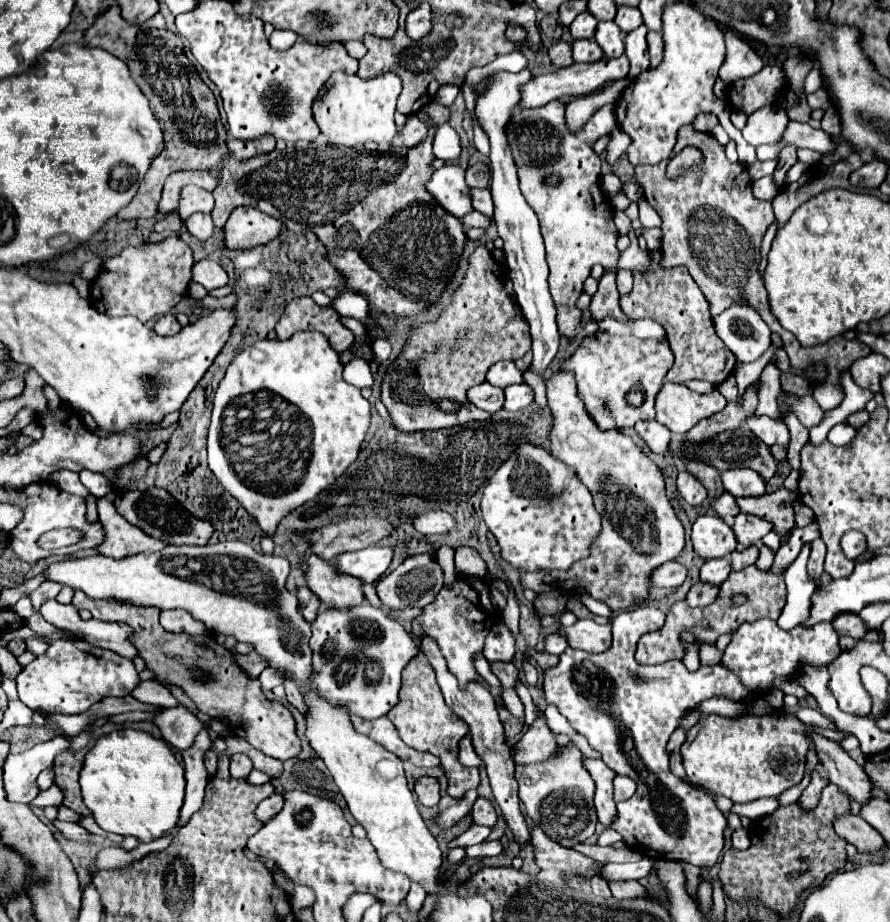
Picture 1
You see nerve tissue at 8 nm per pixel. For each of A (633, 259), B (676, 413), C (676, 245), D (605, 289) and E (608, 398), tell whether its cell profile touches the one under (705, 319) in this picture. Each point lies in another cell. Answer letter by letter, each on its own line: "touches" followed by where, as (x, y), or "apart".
A: touches (649, 269)
B: touches (674, 382)
C: touches (691, 278)
D: touches (621, 309)
E: touches (674, 357)

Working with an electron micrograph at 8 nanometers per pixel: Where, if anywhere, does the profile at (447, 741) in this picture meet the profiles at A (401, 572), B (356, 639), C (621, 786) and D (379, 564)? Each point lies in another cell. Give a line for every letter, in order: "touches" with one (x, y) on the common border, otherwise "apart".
A: apart
B: touches (401, 681)
C: apart
D: apart

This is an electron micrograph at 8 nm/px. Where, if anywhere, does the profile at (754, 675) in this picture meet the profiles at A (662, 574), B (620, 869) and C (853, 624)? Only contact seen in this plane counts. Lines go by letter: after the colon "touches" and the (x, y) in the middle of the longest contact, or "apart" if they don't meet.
A: apart
B: apart
C: touches (834, 630)

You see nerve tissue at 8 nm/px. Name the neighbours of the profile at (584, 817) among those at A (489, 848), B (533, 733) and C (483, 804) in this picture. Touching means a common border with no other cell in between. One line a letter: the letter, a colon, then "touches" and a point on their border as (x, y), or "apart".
A: apart
B: touches (539, 761)
C: apart

